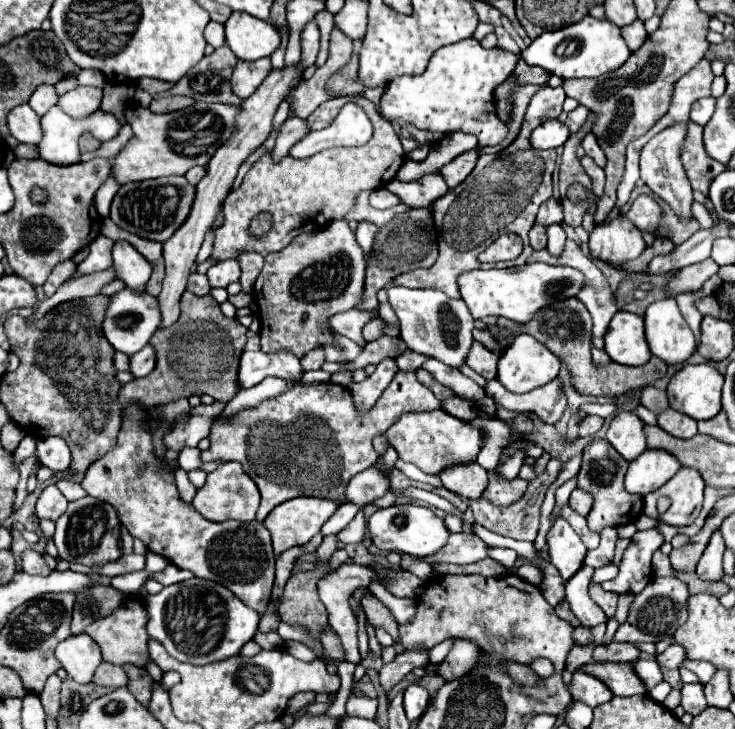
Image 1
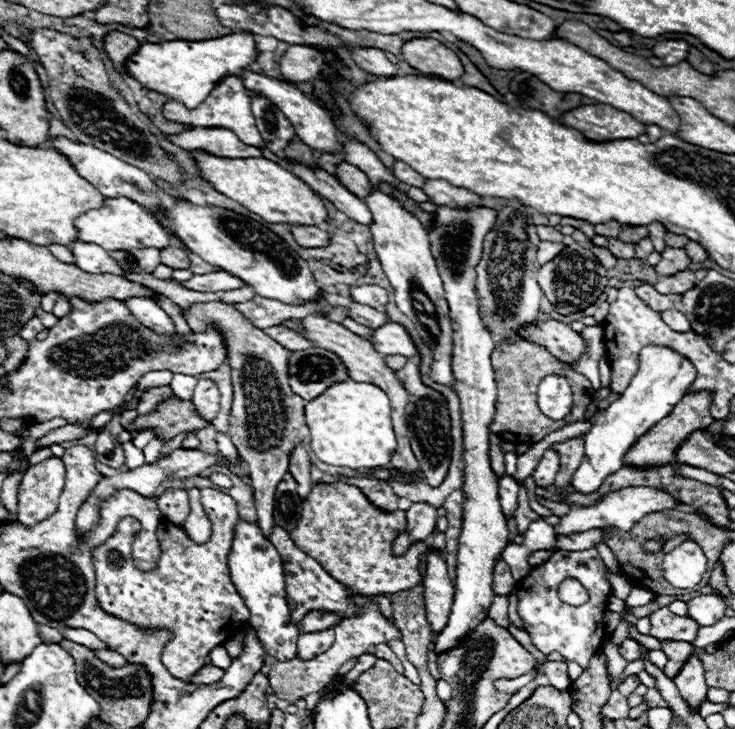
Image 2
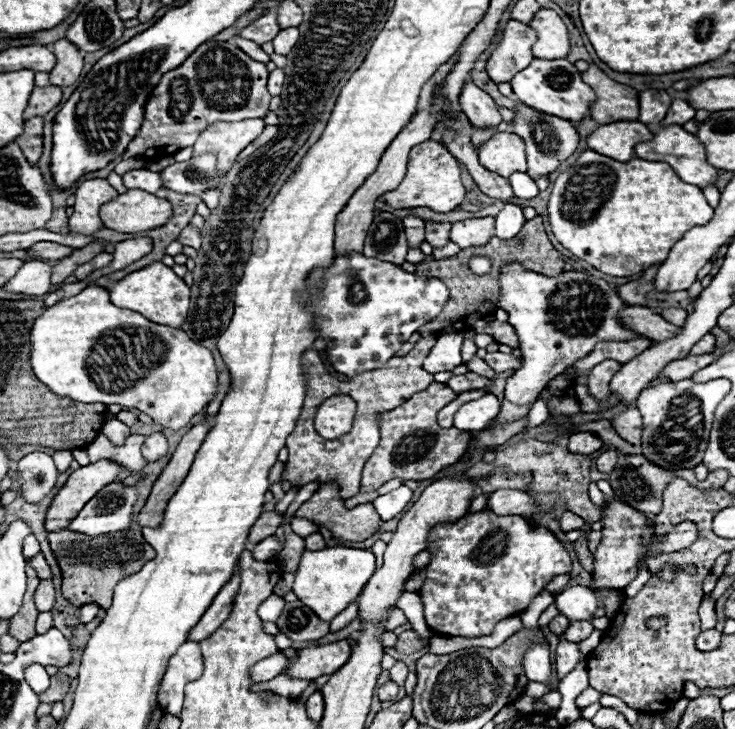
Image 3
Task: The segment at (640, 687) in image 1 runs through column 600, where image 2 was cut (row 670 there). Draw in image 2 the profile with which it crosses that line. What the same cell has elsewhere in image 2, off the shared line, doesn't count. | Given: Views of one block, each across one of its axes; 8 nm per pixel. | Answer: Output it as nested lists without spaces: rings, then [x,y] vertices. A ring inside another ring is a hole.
[[[662,642],[662,652],[668,656],[668,662],[666,662],[666,676],[674,678],[678,676],[678,672],[682,670],[682,666],[688,662],[688,658],[692,656],[694,652],[694,646],[692,644],[674,644],[674,642]]]

